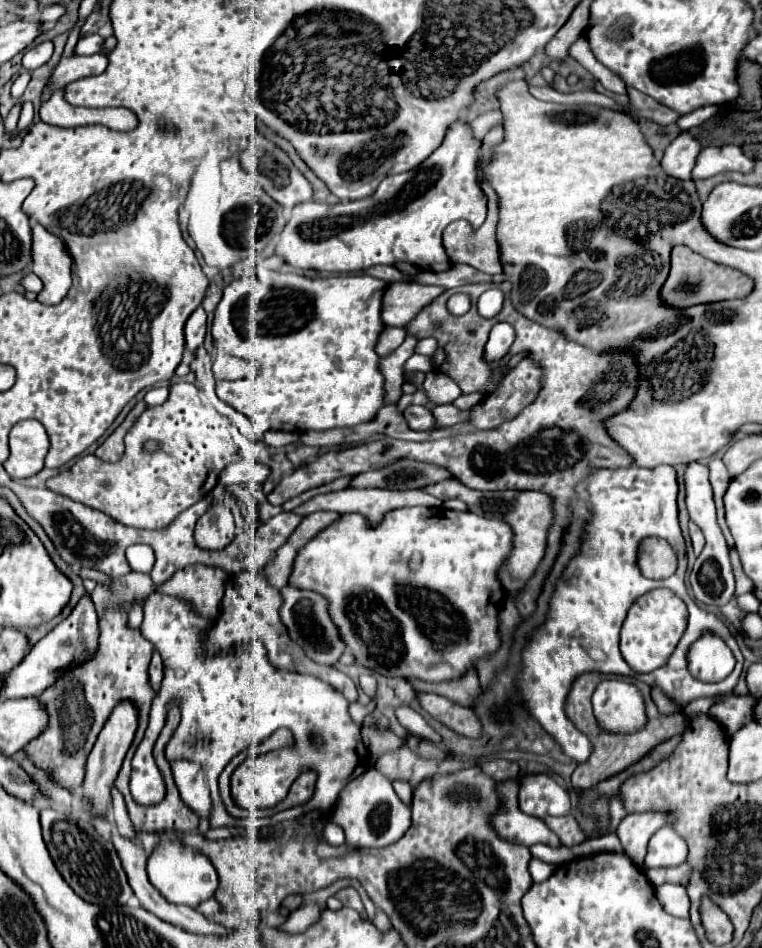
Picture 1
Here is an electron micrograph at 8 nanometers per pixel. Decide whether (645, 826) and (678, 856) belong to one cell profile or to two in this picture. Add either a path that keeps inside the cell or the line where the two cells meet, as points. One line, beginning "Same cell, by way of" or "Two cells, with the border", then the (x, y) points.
Two cells, with the border (643, 864), (643, 860), (645, 859), (647, 853), (647, 844), (650, 840), (650, 837), (653, 837), (654, 833), (657, 833), (658, 829), (670, 825)

